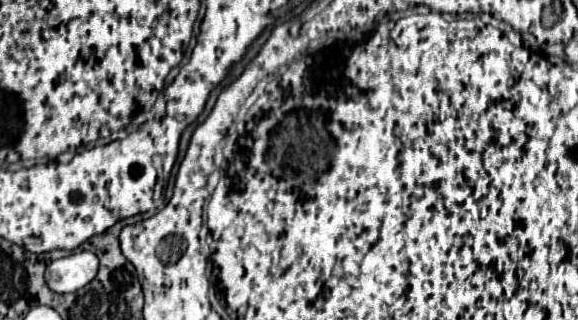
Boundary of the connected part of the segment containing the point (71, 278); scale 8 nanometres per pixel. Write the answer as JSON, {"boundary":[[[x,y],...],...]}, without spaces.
{"boundary":[[[91,251],[73,253],[51,261],[45,271],[45,281],[55,293],[73,293],[95,279],[97,267],[99,261]]]}

